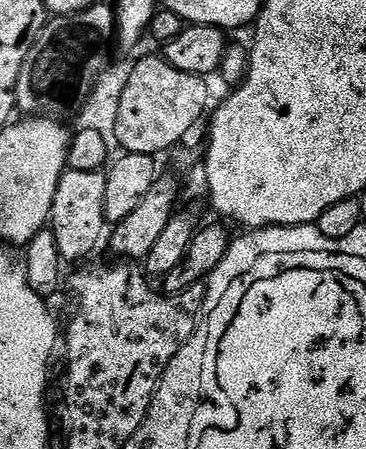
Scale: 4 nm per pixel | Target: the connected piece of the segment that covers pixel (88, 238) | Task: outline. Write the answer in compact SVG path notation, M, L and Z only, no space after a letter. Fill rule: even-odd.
M71 169L63 174L61 183L57 187L57 195L51 212L50 228L57 239L57 249L61 251L64 262L83 261L99 245L99 240L104 240L105 230L109 222L105 215L105 187L107 186L107 173L103 171L77 171Z

